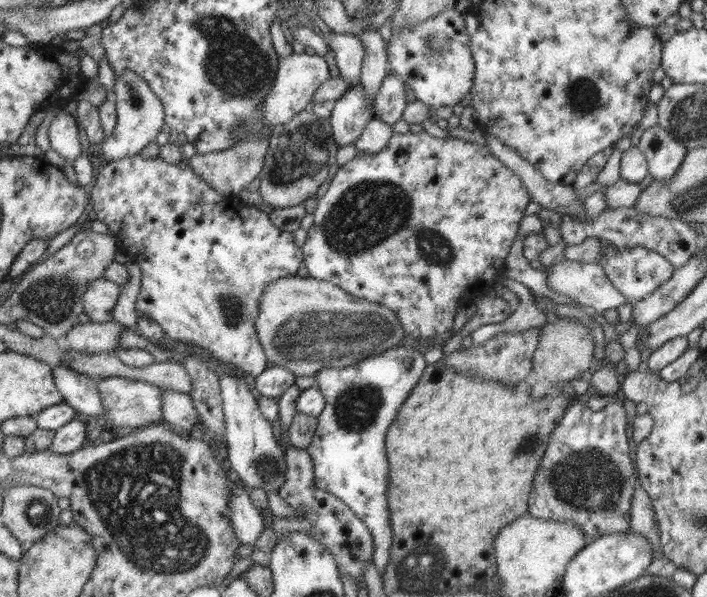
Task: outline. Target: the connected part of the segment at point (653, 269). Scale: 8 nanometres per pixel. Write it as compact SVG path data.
M611 245L603 248L604 254L598 263L605 270L611 283L627 298L627 302L639 301L652 294L661 284L670 280L675 267L664 256L648 248L616 248Z

